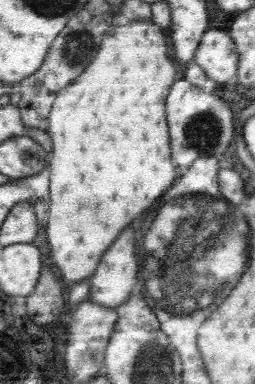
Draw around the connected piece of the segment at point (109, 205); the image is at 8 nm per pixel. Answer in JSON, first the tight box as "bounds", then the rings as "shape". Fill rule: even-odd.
{"bounds":[45,20,179,285],"shape":[[[145,20],[115,24],[113,35],[103,34],[101,50],[89,68],[73,84],[61,88],[52,104],[47,128],[52,140],[51,208],[45,232],[53,264],[70,285],[89,279],[121,230],[149,211],[179,177],[170,152],[165,106],[176,72],[168,32]]]}

